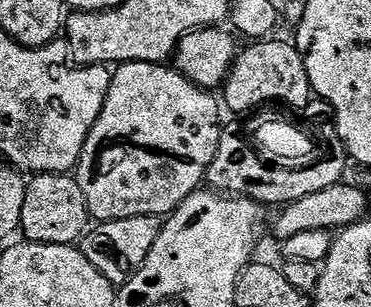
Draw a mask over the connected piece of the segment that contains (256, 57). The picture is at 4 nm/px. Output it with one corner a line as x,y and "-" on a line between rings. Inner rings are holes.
266,38
260,42
250,43
249,48
242,47
233,61
233,69
225,79
223,104
233,112
252,113
260,104
269,104
278,100
281,104
290,104
293,108
305,108
309,104
309,96
314,95
311,82
307,78
307,66
303,66
303,58
299,54
296,43
278,38

